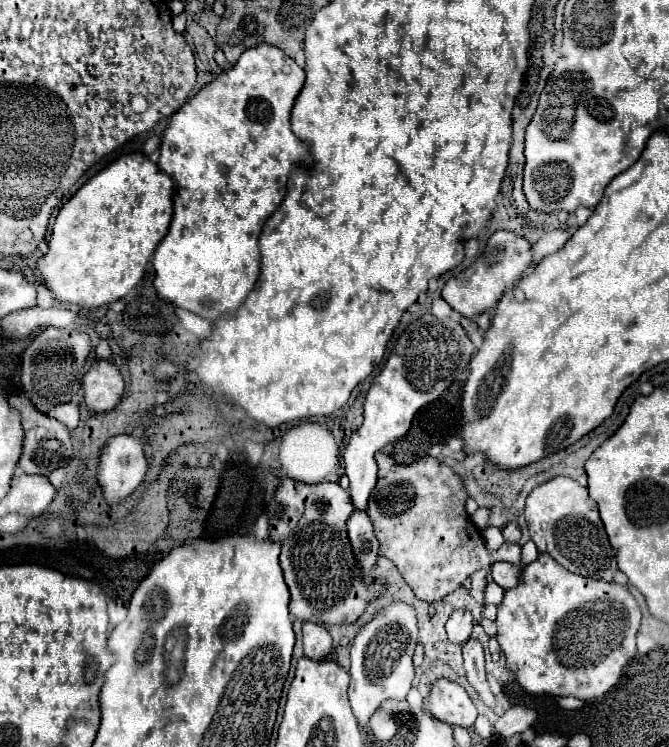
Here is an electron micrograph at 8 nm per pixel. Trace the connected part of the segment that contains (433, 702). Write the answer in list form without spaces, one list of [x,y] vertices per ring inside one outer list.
[[[438,680],[430,688],[430,696],[426,698],[426,710],[450,726],[472,728],[478,718],[478,710],[468,692],[460,684],[450,680]]]

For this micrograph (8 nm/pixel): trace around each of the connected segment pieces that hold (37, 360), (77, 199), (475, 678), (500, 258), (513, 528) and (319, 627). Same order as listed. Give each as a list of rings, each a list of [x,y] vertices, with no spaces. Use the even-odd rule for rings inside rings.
[[[60,328],[42,330],[32,344],[22,354],[22,386],[28,398],[38,408],[48,408],[52,404],[64,404],[78,398],[78,390],[82,384],[84,362],[90,354],[90,336],[84,332],[68,332]]]
[[[144,154],[122,156],[114,160],[108,168],[92,176],[60,208],[52,226],[48,252],[36,260],[36,270],[42,274],[44,284],[52,292],[54,300],[94,310],[124,298],[142,280],[146,264],[156,250],[156,244],[168,232],[172,220],[172,194],[174,184],[170,176],[162,174],[162,170]]]
[[[468,640],[464,644],[464,670],[468,682],[478,690],[484,704],[494,704],[494,696],[488,688],[486,672],[484,672],[484,652],[478,640]]]
[[[506,230],[494,232],[490,236],[490,242],[486,246],[486,252],[480,254],[470,268],[466,268],[464,272],[460,272],[458,276],[452,276],[444,284],[442,298],[454,310],[458,310],[462,316],[476,318],[484,310],[496,306],[496,302],[500,300],[500,296],[504,294],[504,290],[506,290],[508,284],[514,284],[518,278],[522,278],[524,270],[532,264],[530,250],[532,250],[530,248],[530,242],[526,242],[524,238],[516,236],[514,232],[506,232]],[[488,250],[490,250],[490,258],[488,258]]]
[[[510,522],[502,528],[502,534],[504,534],[504,540],[510,542],[510,544],[518,544],[520,542],[520,526],[516,522]]]
[[[304,622],[304,654],[312,660],[322,660],[332,652],[332,636],[324,624]]]

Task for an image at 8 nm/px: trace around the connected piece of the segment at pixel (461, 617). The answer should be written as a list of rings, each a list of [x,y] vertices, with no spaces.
[[[456,610],[446,622],[448,640],[454,644],[464,644],[472,632],[472,614],[466,610]]]

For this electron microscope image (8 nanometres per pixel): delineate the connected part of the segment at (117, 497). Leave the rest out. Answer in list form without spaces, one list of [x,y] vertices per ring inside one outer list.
[[[118,434],[100,448],[96,482],[102,488],[102,494],[104,494],[104,500],[108,506],[116,506],[116,504],[124,502],[126,498],[130,498],[136,492],[136,488],[144,482],[144,476],[150,470],[150,460],[148,460],[144,448],[146,448],[146,442],[132,434]]]

